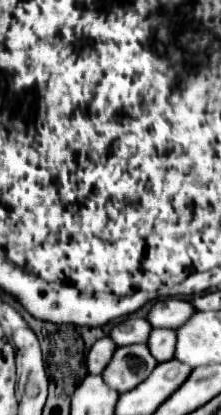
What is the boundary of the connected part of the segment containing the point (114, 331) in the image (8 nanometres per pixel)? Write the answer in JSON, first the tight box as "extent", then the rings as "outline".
{"extent":[109,318,151,346],"outline":[[[127,318],[111,328],[109,338],[113,340],[115,346],[127,346],[127,344],[145,342],[149,332],[151,332],[151,324],[147,324],[145,318]]]}

